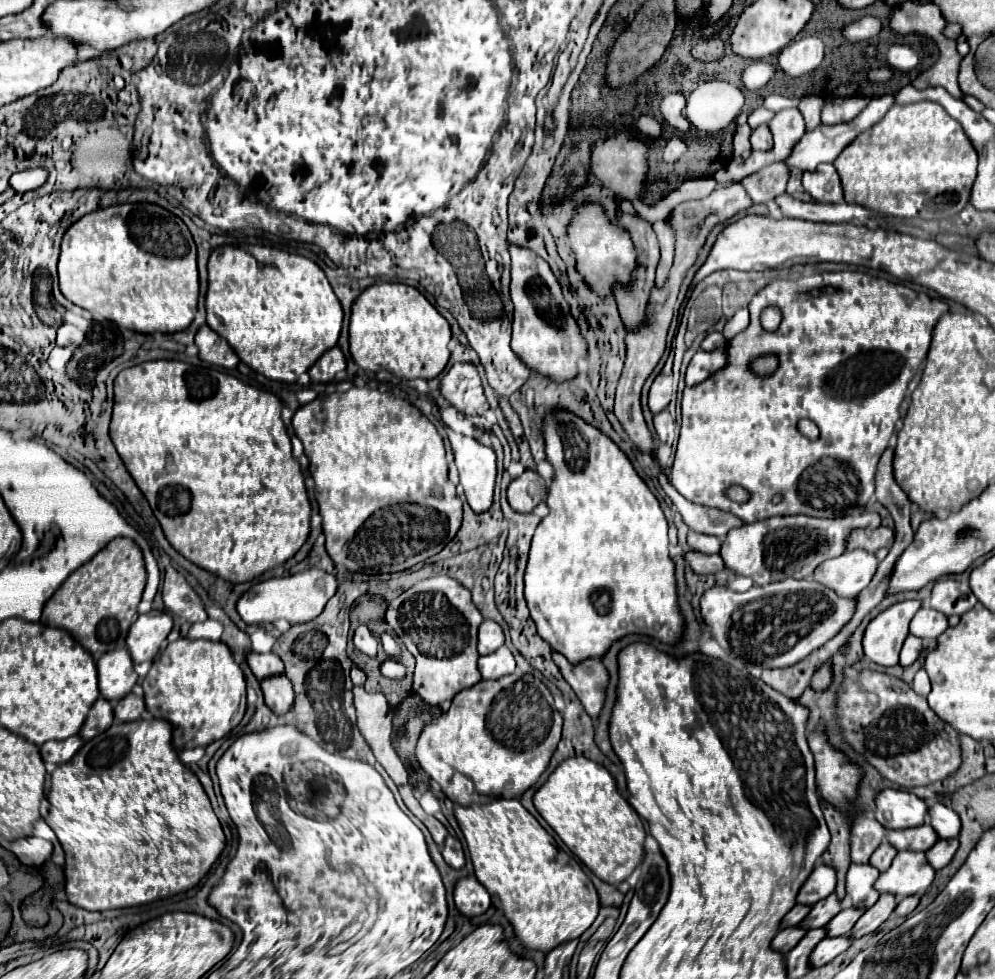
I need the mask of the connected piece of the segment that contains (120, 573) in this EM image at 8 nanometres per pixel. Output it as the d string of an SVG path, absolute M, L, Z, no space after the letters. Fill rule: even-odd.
M117 537L113 539L103 551L99 551L89 563L81 565L69 579L55 591L53 599L43 609L41 623L47 627L59 627L65 629L77 639L95 659L101 657L107 651L117 649L117 641L123 639L131 627L131 623L137 617L137 605L141 601L141 593L145 589L145 561L139 545L129 537Z

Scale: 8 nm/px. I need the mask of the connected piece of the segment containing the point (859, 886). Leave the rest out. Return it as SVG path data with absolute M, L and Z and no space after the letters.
M851 865L845 877L845 897L851 897L853 907L867 909L879 895L873 891L873 883L879 877L879 871L869 865Z

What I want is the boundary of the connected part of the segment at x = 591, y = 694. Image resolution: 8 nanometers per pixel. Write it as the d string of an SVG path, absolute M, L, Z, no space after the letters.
M553 653L553 661L561 669L565 681L573 687L579 701L583 703L585 711L597 721L603 705L605 705L605 691L609 685L609 673L601 661L589 659L581 665L571 665L561 653Z

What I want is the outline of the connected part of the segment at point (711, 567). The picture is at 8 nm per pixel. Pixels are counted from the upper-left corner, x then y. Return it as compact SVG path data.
M691 551L685 555L685 559L687 559L689 567L701 575L719 575L725 571L725 563L723 563L721 555L703 555L703 553Z

